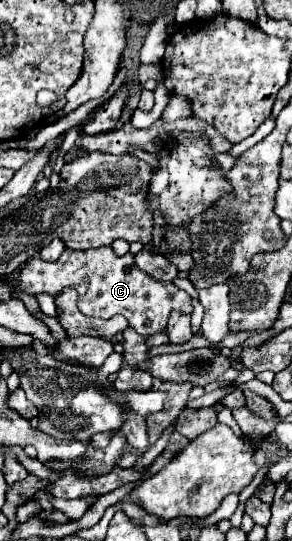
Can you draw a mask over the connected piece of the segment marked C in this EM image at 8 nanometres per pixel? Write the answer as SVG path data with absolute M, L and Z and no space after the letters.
M110 247L106 249L88 249L88 251L72 251L66 249L56 263L42 261L40 257L32 257L20 271L18 285L20 291L28 295L48 293L54 299L64 291L82 285L88 281L88 289L78 297L78 309L88 317L110 319L114 315L124 315L130 327L140 335L162 333L168 325L168 317L172 311L180 311L184 315L192 313L192 303L186 291L178 289L174 283L156 281L148 273L140 271L135 265L134 255L130 252L116 257Z

